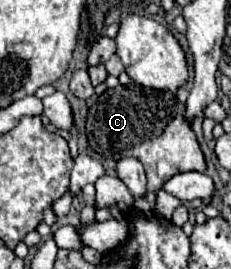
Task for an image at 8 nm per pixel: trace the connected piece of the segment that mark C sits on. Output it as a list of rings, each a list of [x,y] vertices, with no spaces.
[[[134,83],[106,89],[98,99],[96,119],[94,105],[88,109],[86,135],[92,151],[104,159],[118,161],[122,157],[136,157],[142,161],[148,177],[148,197],[136,203],[140,211],[152,211],[152,193],[162,189],[162,185],[172,175],[184,171],[206,171],[204,155],[196,141],[196,135],[184,121],[184,103],[180,103],[174,93],[146,89]]]

